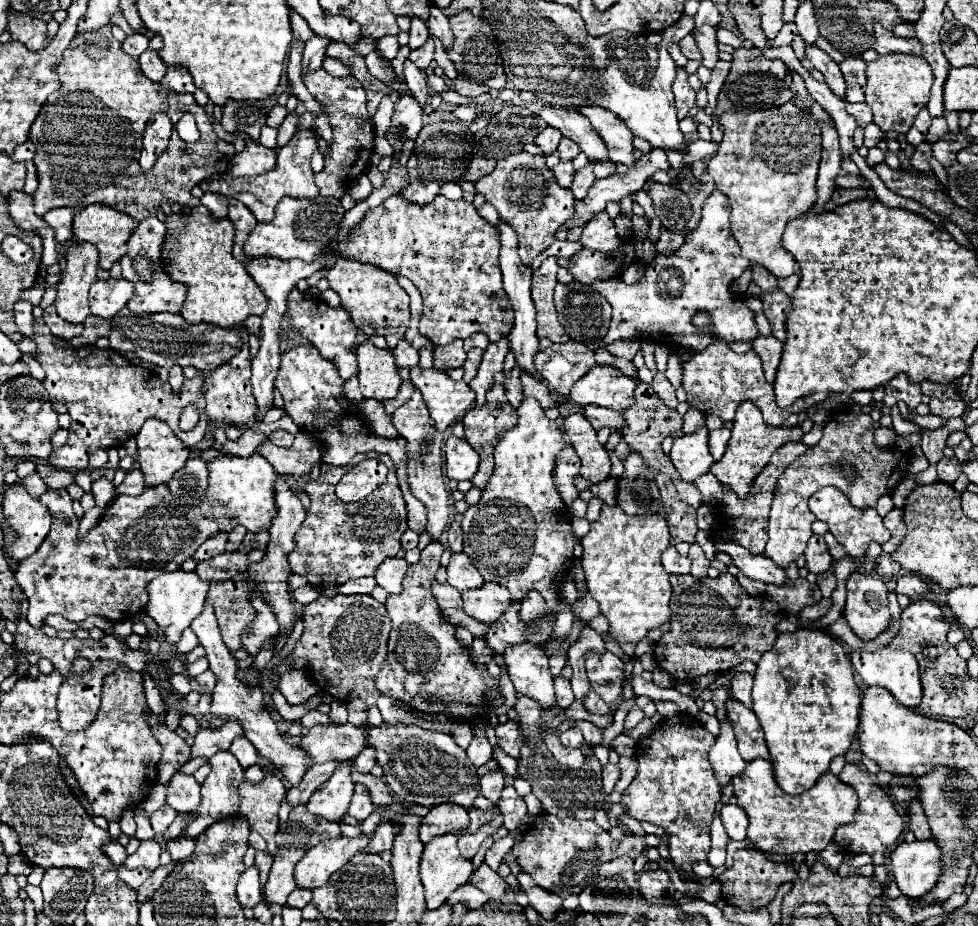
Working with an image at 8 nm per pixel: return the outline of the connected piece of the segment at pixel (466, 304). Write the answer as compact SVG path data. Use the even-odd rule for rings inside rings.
M394 194L384 204L366 212L364 220L354 228L348 242L332 240L330 246L334 248L334 252L340 252L342 256L356 258L360 262L370 262L392 274L402 274L410 278L424 300L420 334L430 338L436 346L450 344L456 338L464 340L474 332L482 332L488 336L490 342L496 342L508 336L508 332L512 330L514 312L502 288L502 272L498 266L498 230L478 214L474 204L466 200L452 202L438 194L432 202L420 206L408 202L402 194Z

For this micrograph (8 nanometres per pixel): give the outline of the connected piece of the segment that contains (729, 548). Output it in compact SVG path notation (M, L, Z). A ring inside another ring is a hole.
M716 534L716 550L732 556L736 568L752 580L760 580L764 584L774 584L774 586L786 584L786 572L782 568L776 568L772 564L772 560L768 560L764 554L754 556L744 546L734 544L734 542L726 542L720 534Z

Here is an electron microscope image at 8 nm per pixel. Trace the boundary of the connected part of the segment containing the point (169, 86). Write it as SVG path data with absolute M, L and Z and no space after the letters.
M184 66L168 68L166 70L166 76L160 80L160 84L166 90L172 90L172 92L190 92L190 94L196 92L196 86L192 82L192 76L190 76L190 72Z

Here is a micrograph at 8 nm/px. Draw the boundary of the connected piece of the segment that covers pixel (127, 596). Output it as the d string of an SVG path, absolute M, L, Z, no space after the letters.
M258 452L240 458L240 456L222 456L210 462L210 478L208 488L214 488L214 496L206 494L200 504L192 508L180 508L176 500L170 496L168 486L160 484L154 488L146 488L140 496L116 496L106 508L102 520L82 538L78 544L78 518L73 510L73 500L66 490L48 490L40 496L42 504L46 504L52 512L52 530L44 538L44 544L22 560L16 570L16 580L24 594L28 596L28 622L32 626L42 626L48 614L62 614L66 620L82 622L86 616L102 616L112 622L132 618L134 614L142 612L148 606L148 592L146 586L152 578L160 576L166 570L178 570L186 558L190 558L196 548L218 530L230 532L236 524L242 524L248 532L268 530L272 518L278 514L276 508L276 470L272 464L260 456Z

